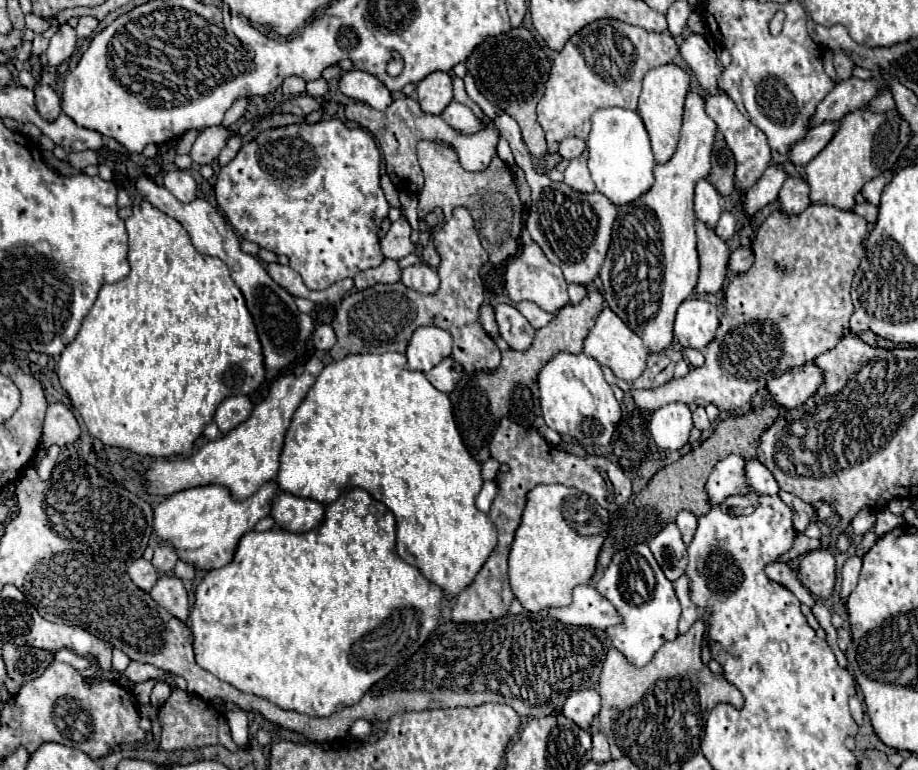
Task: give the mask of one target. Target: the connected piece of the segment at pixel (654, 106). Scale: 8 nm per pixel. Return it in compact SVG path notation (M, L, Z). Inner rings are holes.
M675 63L655 67L643 79L643 89L639 95L637 111L645 123L647 133L649 133L655 163L667 163L677 149L681 119L683 119L683 101L685 101L687 91L689 91L689 75Z

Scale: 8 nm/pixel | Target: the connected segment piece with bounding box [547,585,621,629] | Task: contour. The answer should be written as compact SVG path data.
M577 585L573 589L573 603L569 607L549 607L547 613L567 625L583 625L605 629L621 621L615 607L603 599L595 587Z

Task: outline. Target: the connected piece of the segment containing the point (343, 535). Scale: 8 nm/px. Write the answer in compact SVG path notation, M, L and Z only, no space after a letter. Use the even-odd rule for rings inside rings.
M351 489L341 493L337 501L327 505L325 521L307 531L307 533L289 533L283 529L271 531L249 531L241 537L233 561L221 569L205 573L203 581L195 589L195 605L191 611L191 633L193 633L193 651L199 667L211 671L217 679L231 683L239 691L265 697L271 703L287 709L305 713L309 717L327 717L341 707L351 707L383 677L387 677L395 667L405 663L431 635L437 627L441 615L443 591L439 585L427 581L421 571L405 563L395 551L395 515L377 499L373 499L363 489Z

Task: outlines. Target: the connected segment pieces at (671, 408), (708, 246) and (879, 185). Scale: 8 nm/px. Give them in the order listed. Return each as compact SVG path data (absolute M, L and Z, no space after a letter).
M669 403L653 413L649 431L661 449L677 451L689 441L693 429L691 409L685 403Z
M695 223L697 227L697 251L701 259L701 271L695 291L697 293L719 293L723 281L727 277L727 263L729 263L729 247L727 243L717 237L713 229L705 223Z
M879 175L879 177L875 177L875 179L871 179L865 187L863 187L863 197L869 201L869 203L873 203L873 205L879 205L879 201L881 201L881 193L883 193L883 189L885 189L885 185L889 183L889 179L885 177L885 175Z

